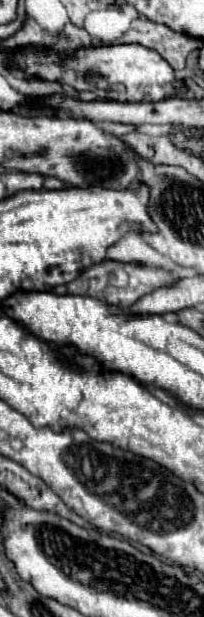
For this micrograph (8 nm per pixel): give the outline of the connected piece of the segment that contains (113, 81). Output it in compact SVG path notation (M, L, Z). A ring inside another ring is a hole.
M118 44L118 46L100 46L84 50L72 62L54 50L24 50L16 54L16 66L20 66L26 76L38 76L44 80L58 80L74 90L90 90L96 94L106 94L116 102L156 102L168 96L184 92L184 80L176 78L172 66L154 50L140 44Z

